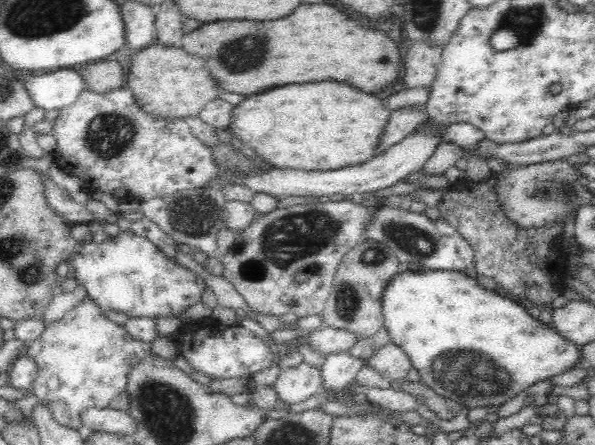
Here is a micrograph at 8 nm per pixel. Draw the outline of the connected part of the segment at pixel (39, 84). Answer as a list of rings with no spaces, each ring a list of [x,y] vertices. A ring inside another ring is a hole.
[[[61,68],[53,71],[36,72],[34,78],[25,82],[35,107],[45,111],[60,111],[70,106],[86,89],[86,81],[78,68]]]

